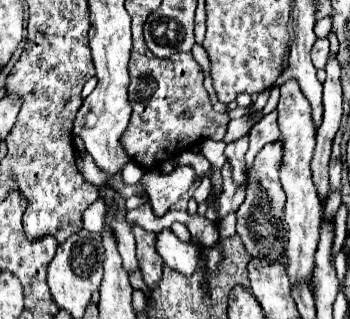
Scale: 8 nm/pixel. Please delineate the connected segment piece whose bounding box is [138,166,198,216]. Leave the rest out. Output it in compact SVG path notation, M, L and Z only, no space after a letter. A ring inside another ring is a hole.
M184 166L174 168L174 172L166 176L160 176L158 170L148 170L144 180L140 180L138 184L144 186L152 212L156 216L164 216L170 210L170 206L178 202L188 188L194 186L196 178L196 172L190 166Z

